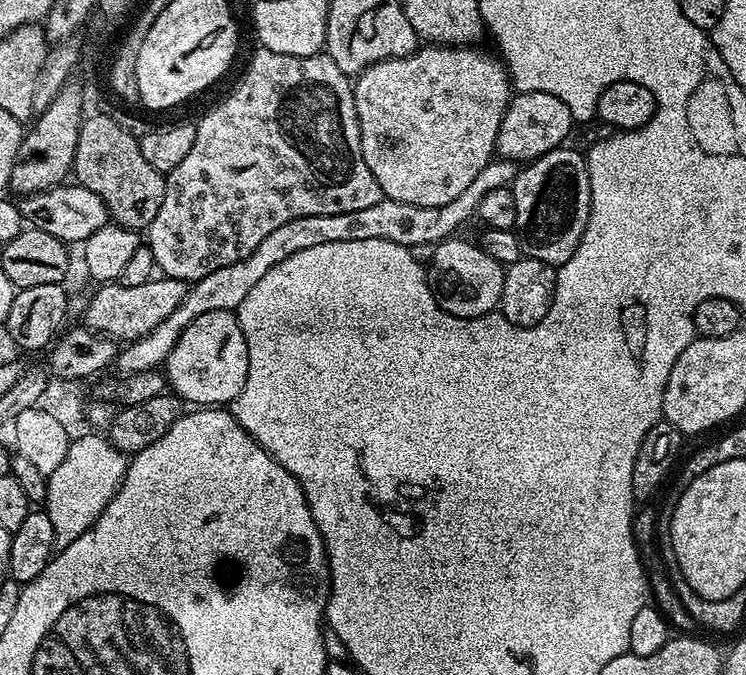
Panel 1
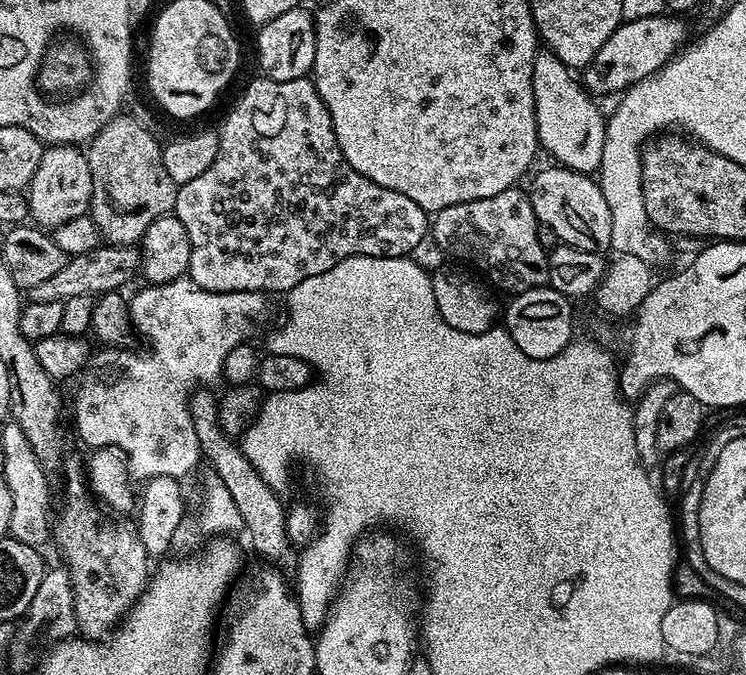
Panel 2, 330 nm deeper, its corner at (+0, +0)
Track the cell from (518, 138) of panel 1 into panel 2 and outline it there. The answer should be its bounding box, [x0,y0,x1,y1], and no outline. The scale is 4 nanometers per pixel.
[583,14,689,97]

